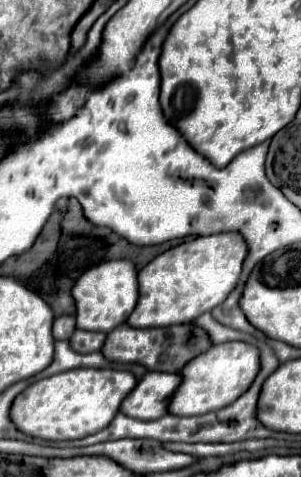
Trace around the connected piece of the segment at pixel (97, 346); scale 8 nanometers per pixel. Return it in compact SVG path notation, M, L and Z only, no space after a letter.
M77 330L73 334L73 340L71 340L71 346L73 350L81 352L81 354L89 354L89 352L99 352L105 344L105 338L107 334L103 332L87 332L87 330Z

